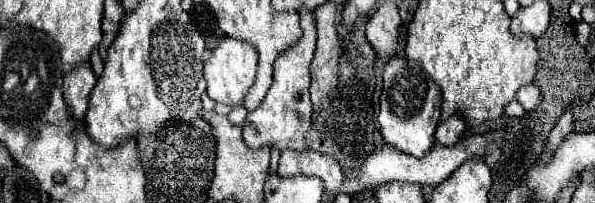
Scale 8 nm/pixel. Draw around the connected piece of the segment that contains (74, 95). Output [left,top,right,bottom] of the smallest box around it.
[63,63,97,123]

